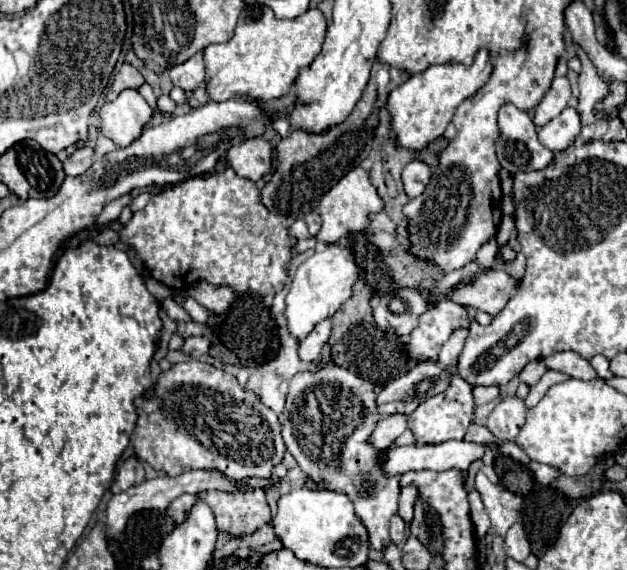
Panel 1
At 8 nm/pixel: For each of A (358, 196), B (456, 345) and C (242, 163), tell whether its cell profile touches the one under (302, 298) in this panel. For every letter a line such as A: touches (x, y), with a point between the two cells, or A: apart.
A: touches (333, 243)
B: apart
C: apart

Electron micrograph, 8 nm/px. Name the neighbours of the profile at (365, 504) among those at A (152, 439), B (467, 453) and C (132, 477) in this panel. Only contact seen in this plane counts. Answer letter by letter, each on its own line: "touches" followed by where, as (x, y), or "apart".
A: touches (282, 438)
B: touches (384, 469)
C: apart

